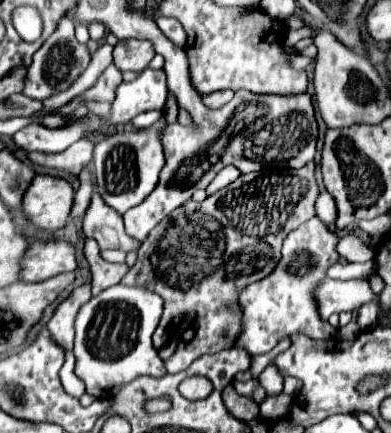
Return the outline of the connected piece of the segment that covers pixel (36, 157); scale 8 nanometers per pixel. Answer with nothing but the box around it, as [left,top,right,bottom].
[28,137,94,175]

